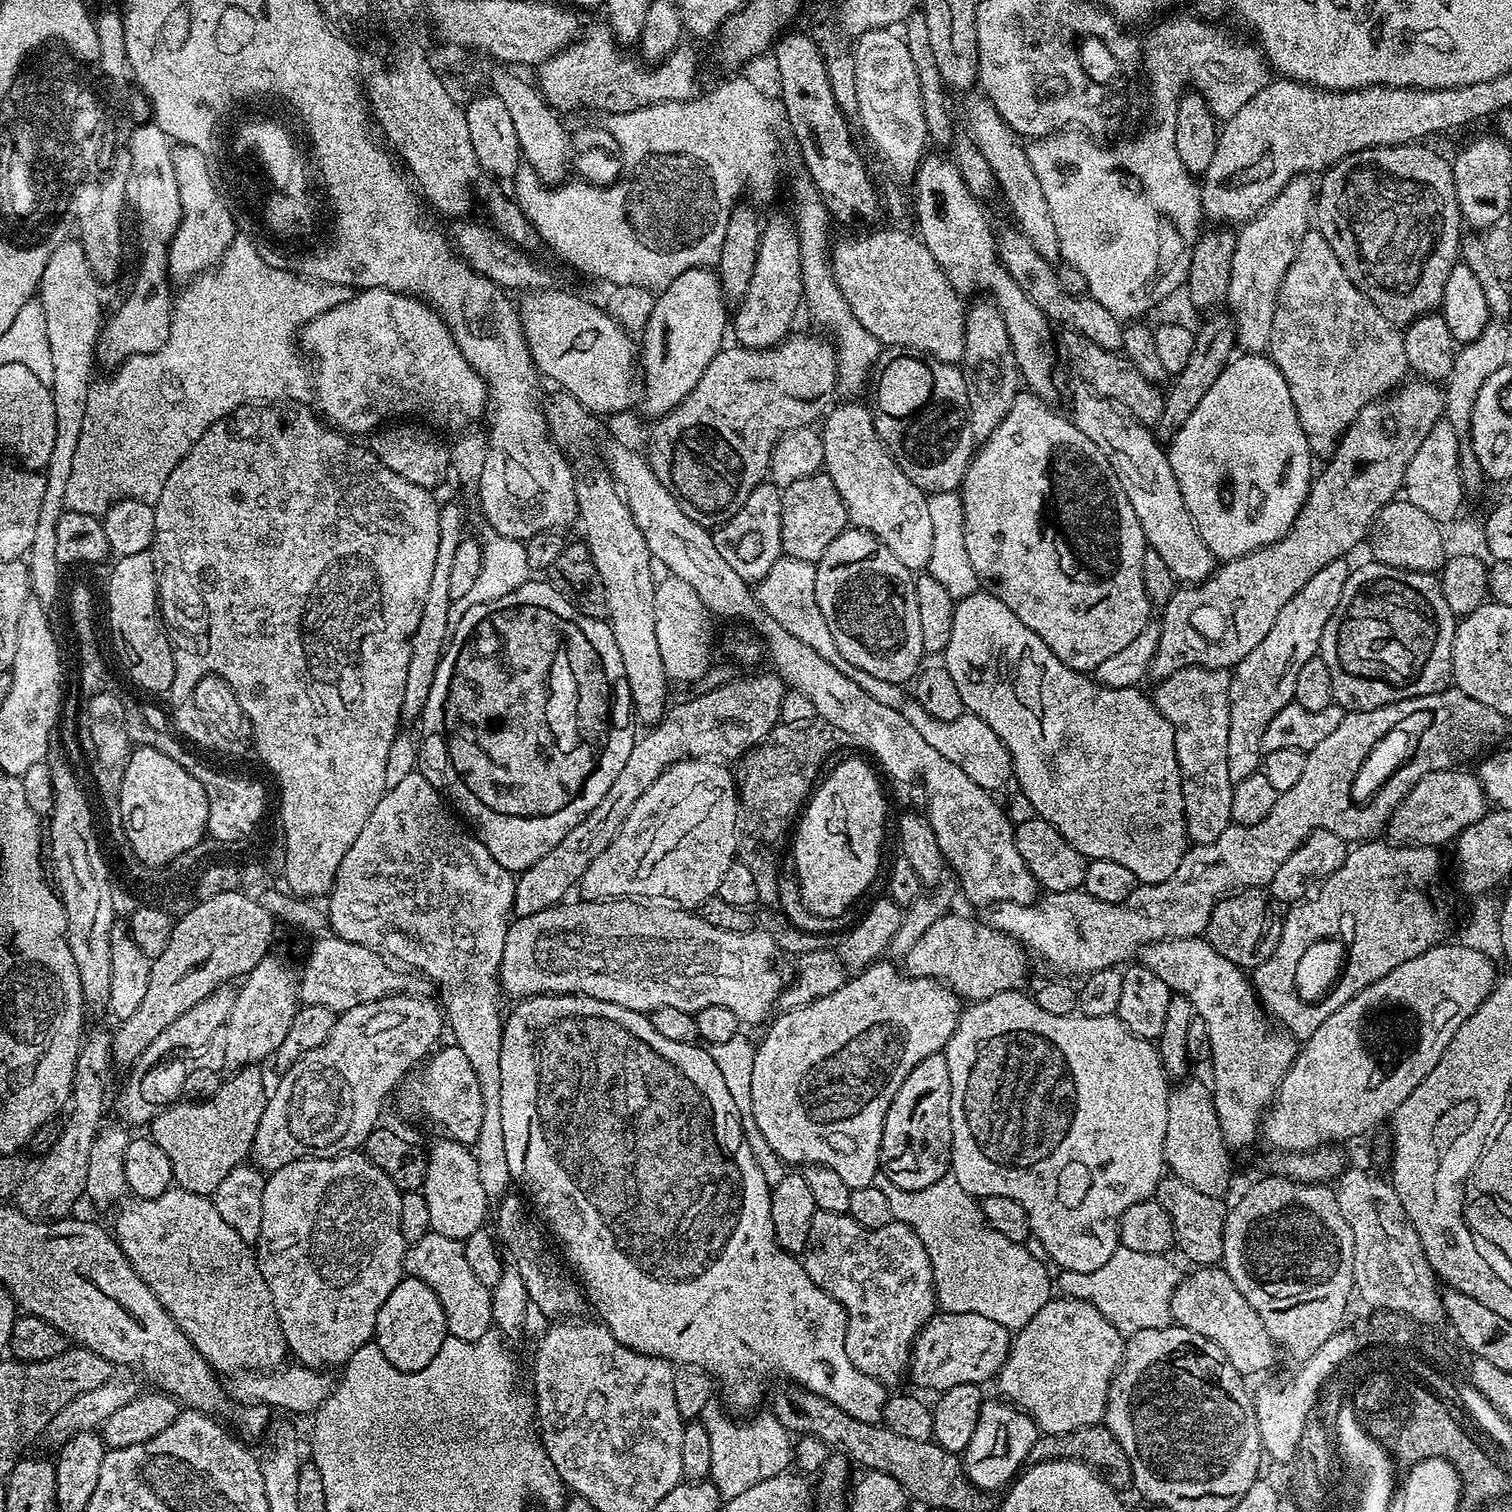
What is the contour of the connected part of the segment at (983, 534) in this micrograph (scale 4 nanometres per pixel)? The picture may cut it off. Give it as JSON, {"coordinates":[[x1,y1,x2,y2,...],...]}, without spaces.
{"coordinates":[[1024,390,1019,393,1010,406,1006,418,998,422,998,430,990,434,990,438,983,441,975,449,972,461,968,463,968,469,964,475,964,483,958,491,964,507,964,525,966,526,966,554,970,554,970,563,974,565,974,574,978,574,983,591,988,592,994,598,1006,602,1010,610,1014,610,1015,616,1022,621,1022,626,1030,626,1046,646,1054,650,1054,654,1066,666,1070,666,1075,672,1091,673,1106,658,1114,658,1118,650,1123,650,1153,619,1154,605,1148,599,1144,589,1142,578,1142,562,1146,551,1144,531,1138,522,1138,514,1134,514,1134,506,1130,506,1130,498,1126,498,1126,490,1122,490,1122,482,1110,470,1110,462,1106,462,1106,454,1078,430,1067,415,1059,416,1045,401,1031,392]]}

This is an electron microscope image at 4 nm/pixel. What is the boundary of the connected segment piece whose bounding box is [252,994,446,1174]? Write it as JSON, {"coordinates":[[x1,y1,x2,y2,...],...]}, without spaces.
{"coordinates":[[401,994,339,1013,334,1030,330,1030,330,1038,326,1038,318,1050,310,1050,310,1054,294,1062,294,1066,283,1069,281,1076,284,1077,271,1089,262,1122,258,1122,258,1134,252,1143,255,1163,271,1174,282,1166,290,1166,290,1162,357,1151,381,1123,384,1099,399,1086,400,1079,408,1071,411,1073,441,1043,440,1031,445,1031,446,1016,441,1005,433,1000,427,1000,424,994]]}

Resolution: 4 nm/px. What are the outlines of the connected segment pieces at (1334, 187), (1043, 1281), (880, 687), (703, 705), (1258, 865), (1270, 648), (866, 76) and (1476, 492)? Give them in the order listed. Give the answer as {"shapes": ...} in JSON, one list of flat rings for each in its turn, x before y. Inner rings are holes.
{"shapes":[[[1420,142,1410,144,1394,144,1387,148,1367,148,1358,150,1346,158,1342,158,1338,163,1332,165,1319,177,1318,191,1314,196,1314,224,1330,242,1330,250,1342,262,1342,270,1346,270,1346,278,1354,282,1354,286,1365,298,1374,305,1386,318,1395,324,1396,327,1404,328,1415,322,1419,316,1426,316,1435,313,1440,308,1442,302,1442,290,1446,290,1446,278,1450,278,1450,270,1458,262,1460,250,1460,238,1462,235,1462,221,1460,219,1460,207,1458,198,1454,190,1454,174,1449,157,1439,156,1432,148,1423,148,1425,145]],[[876,1172,872,1179,872,1185,876,1190,881,1190,882,1194,886,1194,886,1199,890,1201,890,1210,892,1211,893,1221,910,1226,910,1230,914,1230,914,1234,918,1234,918,1238,922,1238,922,1246,926,1246,926,1254,930,1256,930,1266,934,1274,934,1286,936,1287,936,1303,945,1312,953,1312,954,1314,982,1314,982,1318,991,1318,993,1322,998,1322,998,1326,1006,1326,1010,1330,1019,1330,1026,1326,1026,1322,1030,1322,1030,1318,1034,1318,1034,1314,1038,1314,1038,1310,1042,1310,1042,1306,1046,1306,1048,1300,1054,1296,1054,1280,1050,1275,1048,1277,1048,1264,1038,1262,1036,1252,1030,1250,1027,1252,1027,1247,1018,1242,1010,1242,1010,1238,1006,1238,1002,1234,998,1234,998,1230,994,1230,989,1226,981,1205,978,1203,977,1197,971,1196,966,1190,962,1190,958,1183,958,1178,955,1178,951,1172,944,1175,942,1178,934,1182,933,1185,926,1187,925,1190,902,1190,901,1187,894,1186,884,1172]],[[781,555,780,559,774,562,774,566,770,566,770,574,766,574,766,578,762,578,755,585,756,600,763,612,774,618,778,626,782,626,782,630,790,630,790,634,794,634,798,642,806,642,806,646,810,646,814,654,826,658,826,662,830,662,834,670,842,670,842,674,846,674,850,682,862,686,862,690,866,690,870,698,882,702,882,706,890,706,895,712,900,712,902,718,906,718,906,722,910,722,910,726,914,726,914,730,922,734,926,746,934,746,934,750,938,750,942,758,950,758,950,762,961,768,972,781,978,782,978,786,997,790,996,788,1002,787,1007,780,1009,783,1013,779,1010,754,1006,746,1002,746,998,734,994,734,994,730,990,730,990,726,986,726,982,718,970,711,965,711,964,715,950,722,930,718,930,714,922,710,916,699,909,693,908,696,904,693,905,689,901,685,882,682,882,678,874,678,874,674,866,674,866,670,858,670,858,666,842,658,842,650,838,650,837,644,834,643,834,634,830,634,830,626,826,626,822,610,818,610,818,598,814,598,815,577,816,565,813,561,795,560]],[[765,672,765,676,752,676,749,680,729,679,716,688,701,691,701,696,685,704,673,703,664,713,664,719,649,727,645,731,648,733,637,739,636,745,630,750,630,758,626,758,626,766,622,766,621,773,607,790,602,802,570,834,566,834,550,853,519,873,513,904,515,915,529,916,563,901,570,888,573,889,584,876,590,862,606,850,617,836,630,810,634,810,634,802,638,802,638,798,642,798,650,786,654,786,656,779,671,764,693,758,719,758,724,762,736,762,766,739,773,726,780,723,786,685,784,679,775,672]],[[1455,686,1443,688,1440,692,1435,692,1434,694,1426,694,1418,698,1410,698,1402,702,1387,704,1378,710,1348,712,1342,718,1342,723,1339,724,1338,730,1334,730,1334,734,1329,734,1319,746,1314,746,1314,750,1307,753,1306,767,1302,770,1302,778,1298,778,1297,784,1290,786,1290,790,1286,790,1277,795,1276,801,1274,802,1274,810,1270,810,1270,814,1266,814,1266,818,1262,818,1262,822,1258,822,1254,826,1242,826,1241,824,1231,823,1226,830,1222,830,1220,837,1214,838,1214,842,1210,842,1209,844,1192,844,1188,851,1185,852,1182,862,1178,866,1178,870,1174,870,1174,874,1170,874,1170,878,1166,878,1166,882,1162,882,1161,884,1140,884,1134,890,1134,894,1130,894,1130,898,1126,898,1126,902,1122,902,1121,904,1098,902,1098,898,1094,898,1083,890,1074,892,1050,892,1041,895,1037,904,1002,902,1001,904,993,904,987,909,988,916,986,915,986,922,990,927,1002,930,1007,936,1013,936,1015,940,1024,945,1029,953,1035,954,1037,952,1046,963,1053,964,1054,967,1061,968,1064,972,1080,972,1079,974,1097,972,1103,968,1117,967,1121,963,1119,960,1129,959,1128,961,1131,961,1134,954,1139,953,1140,949,1146,944,1153,944,1159,940,1177,940,1178,938,1186,938,1187,936,1200,936,1208,931,1208,919,1210,918,1212,907,1216,904,1216,901,1222,900,1225,896,1245,888,1264,888,1265,886,1271,885,1274,874,1278,874,1278,866,1282,866,1282,862,1286,862,1286,858,1290,858,1290,854,1294,854,1294,850,1298,850,1298,846,1304,844,1304,839,1315,828,1330,830,1330,834,1338,834,1338,838,1342,838,1346,842,1367,842,1373,839,1377,835,1376,831,1379,828,1381,831,1387,825,1388,819,1392,817,1396,807,1404,801,1406,794,1410,794,1410,790,1421,778,1426,774,1437,772,1443,768,1463,765,1460,764,1463,760,1472,760,1475,756,1480,758,1485,754,1491,753,1497,747,1495,744,1503,738,1504,727,1506,727,1505,718,1502,714,1498,714,1498,710,1490,710,1490,706,1486,706,1483,702,1477,702,1475,698,1470,698,1470,694,1462,694,1462,690]],[[1347,559,1330,562,1330,566,1322,566,1286,606,1282,606,1274,626,1270,626,1270,634,1242,658,1235,668,1231,669,1228,705,1230,706,1230,738,1226,741,1226,767,1230,769,1233,784,1242,782,1242,778,1250,778,1250,774,1261,771,1264,758,1262,734,1266,734,1266,726,1270,726,1274,714,1282,710,1282,706,1293,703,1294,686,1298,683,1298,674,1310,658,1317,656,1322,642,1322,634,1326,630,1326,622,1334,614,1338,602,1342,598,1342,590,1348,581,1350,564]],[[879,28,862,34,854,44,856,73,858,74,858,121,864,127,870,143,876,147,884,168,900,184,911,185,920,169,920,161,926,155,924,144,929,143,926,118,922,114,922,94,918,82,918,70,910,59,910,50,895,31]],[[1490,322,1486,330,1474,342,1463,345,1457,351,1454,358,1454,366,1450,370,1447,380,1443,381,1442,391,1444,394,1444,415,1443,419,1454,426,1458,440,1458,460,1460,462,1460,477,1465,493,1469,497,1480,496,1484,492,1486,477,1478,458,1474,454,1472,445,1472,415,1474,414,1474,398,1478,398,1478,390,1482,390,1486,378,1494,374,1504,364,1509,363,1508,356,1508,332,1503,328,1503,323]]]}

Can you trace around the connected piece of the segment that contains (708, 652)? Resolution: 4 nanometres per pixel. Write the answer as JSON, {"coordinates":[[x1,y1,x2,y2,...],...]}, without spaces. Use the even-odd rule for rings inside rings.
{"coordinates":[[671,574,659,579,654,596,654,626,663,668,671,681,701,681,711,669,714,618,692,586]]}

